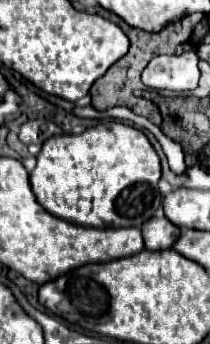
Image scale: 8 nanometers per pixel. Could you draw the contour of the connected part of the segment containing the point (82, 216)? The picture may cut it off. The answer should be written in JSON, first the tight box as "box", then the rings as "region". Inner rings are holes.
{"box":[30,120,162,228],"region":[[[116,120],[100,122],[82,134],[48,138],[30,174],[32,192],[50,214],[92,228],[140,228],[162,206],[158,180],[160,158],[146,134]]]}

